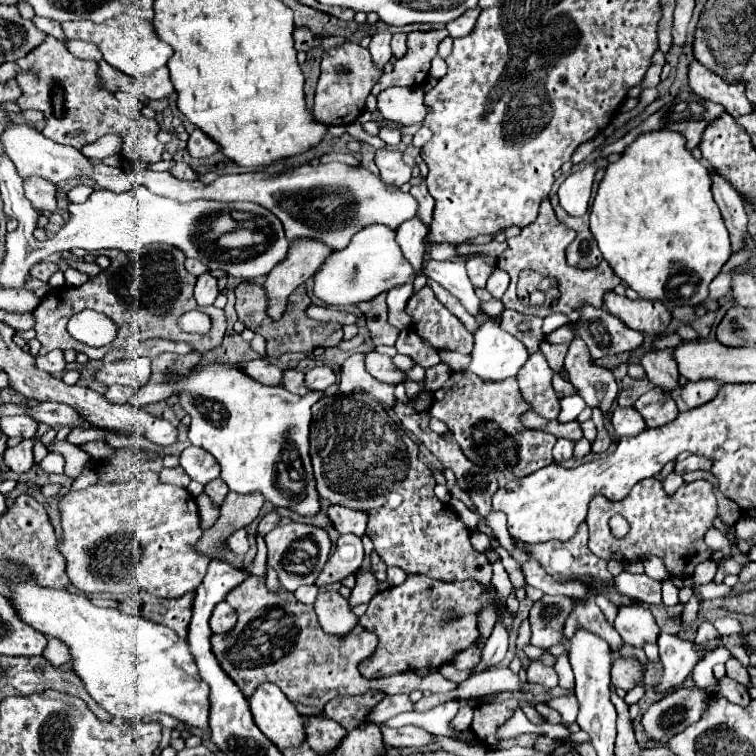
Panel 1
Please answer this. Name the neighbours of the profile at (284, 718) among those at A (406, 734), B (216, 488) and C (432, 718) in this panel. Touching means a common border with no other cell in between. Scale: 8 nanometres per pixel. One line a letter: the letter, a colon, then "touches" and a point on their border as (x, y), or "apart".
A: apart
B: apart
C: apart

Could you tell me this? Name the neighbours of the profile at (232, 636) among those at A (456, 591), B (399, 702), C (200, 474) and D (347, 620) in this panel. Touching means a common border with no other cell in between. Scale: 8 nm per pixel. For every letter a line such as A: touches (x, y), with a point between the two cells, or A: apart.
A: touches (371, 654)
B: touches (396, 693)
C: apart
D: touches (328, 632)

